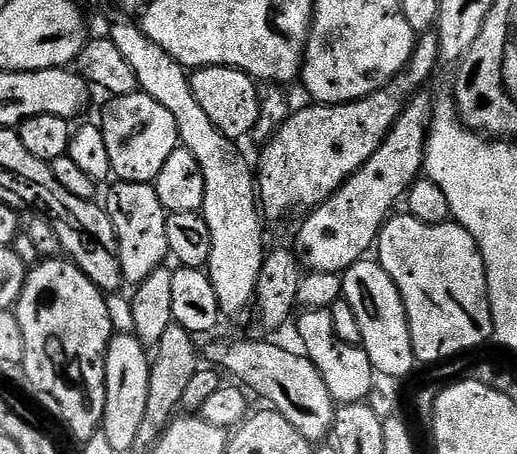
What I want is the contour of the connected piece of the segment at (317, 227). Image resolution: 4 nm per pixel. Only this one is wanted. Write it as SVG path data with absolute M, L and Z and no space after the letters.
M418 95L407 104L398 116L390 129L389 135L382 140L382 145L352 176L332 194L328 200L321 205L309 210L305 214L306 222L298 229L298 245L302 248L302 253L306 256L306 261L310 264L311 270L319 273L337 273L339 275L346 272L348 267L352 267L357 261L363 260L366 253L375 248L378 232L386 224L388 218L395 212L394 204L401 202L405 198L409 188L415 181L419 180L424 169L426 159L426 139L430 131L431 122L434 120L435 102Z

